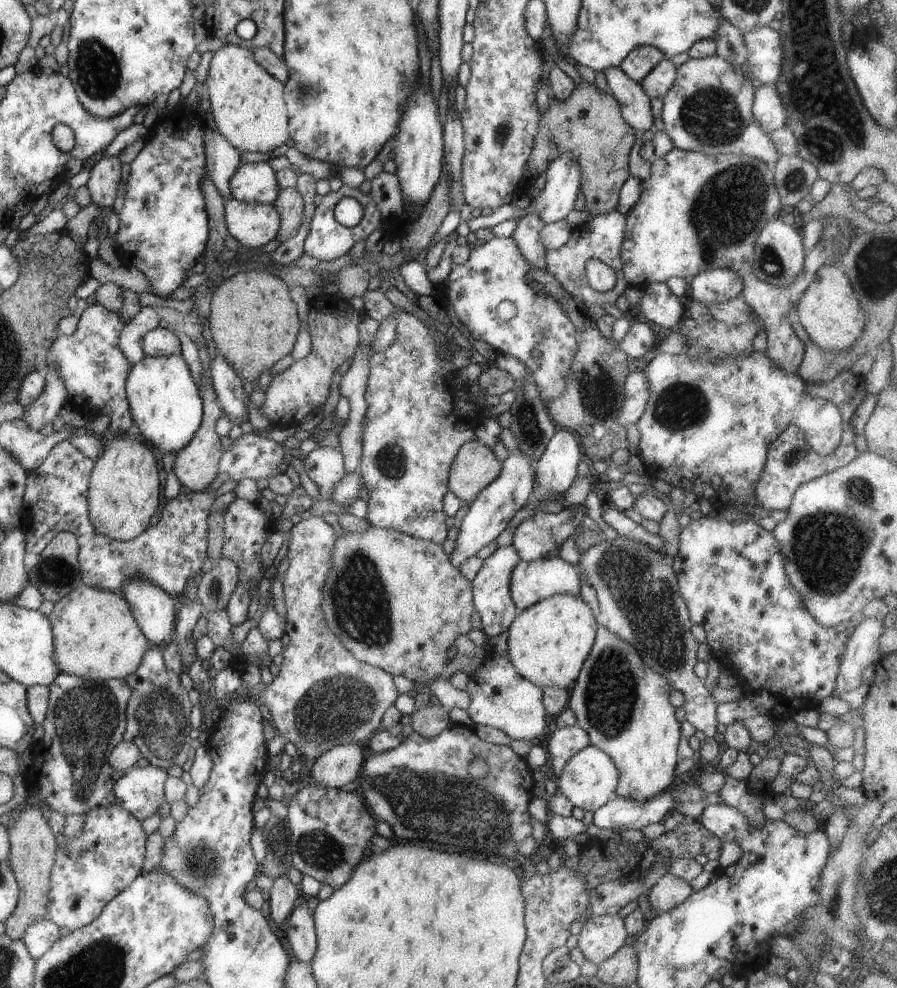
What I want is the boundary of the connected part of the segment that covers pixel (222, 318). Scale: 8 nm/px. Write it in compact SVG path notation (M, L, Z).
M244 266L242 271L223 280L214 288L207 316L211 338L216 352L219 352L231 364L233 372L242 382L257 381L261 373L266 372L277 360L289 355L292 351L300 327L296 305L289 296L289 290L279 276L268 273L264 268L249 271Z

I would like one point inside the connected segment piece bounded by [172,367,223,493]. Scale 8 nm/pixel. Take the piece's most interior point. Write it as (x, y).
(195, 465)

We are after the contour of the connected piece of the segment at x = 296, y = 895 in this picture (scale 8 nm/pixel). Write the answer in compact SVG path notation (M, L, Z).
M284 875L273 880L266 894L269 900L269 917L283 927L283 922L302 897L299 886L292 884Z

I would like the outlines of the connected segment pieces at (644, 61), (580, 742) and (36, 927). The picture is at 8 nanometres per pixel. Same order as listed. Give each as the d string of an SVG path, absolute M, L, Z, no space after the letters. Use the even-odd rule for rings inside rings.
M637 46L621 60L619 70L633 82L640 83L649 70L664 58L657 48L651 46Z
M576 724L555 730L547 742L546 756L551 761L550 773L559 776L565 762L588 745L587 734Z
M44 917L29 924L20 940L25 944L29 956L35 961L41 954L47 952L53 946L53 942L59 938L59 927Z

